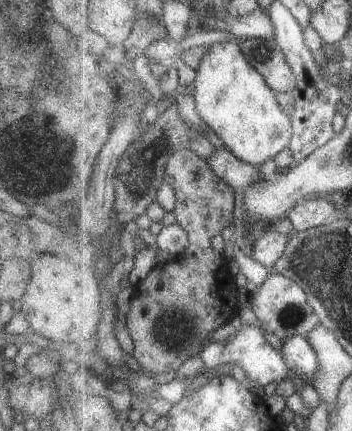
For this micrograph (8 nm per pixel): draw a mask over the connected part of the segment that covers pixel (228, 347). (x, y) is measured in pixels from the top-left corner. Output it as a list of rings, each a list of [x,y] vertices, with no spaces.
[[[255,322],[252,325],[240,327],[236,335],[231,337],[227,342],[214,342],[208,344],[202,351],[203,363],[208,368],[216,368],[216,366],[229,364],[234,367],[242,368],[246,372],[249,382],[261,385],[262,387],[268,386],[270,382],[279,383],[284,378],[291,379],[293,384],[298,384],[297,375],[288,367],[286,360],[280,352],[276,352],[264,337],[261,332],[260,326],[257,327]]]

